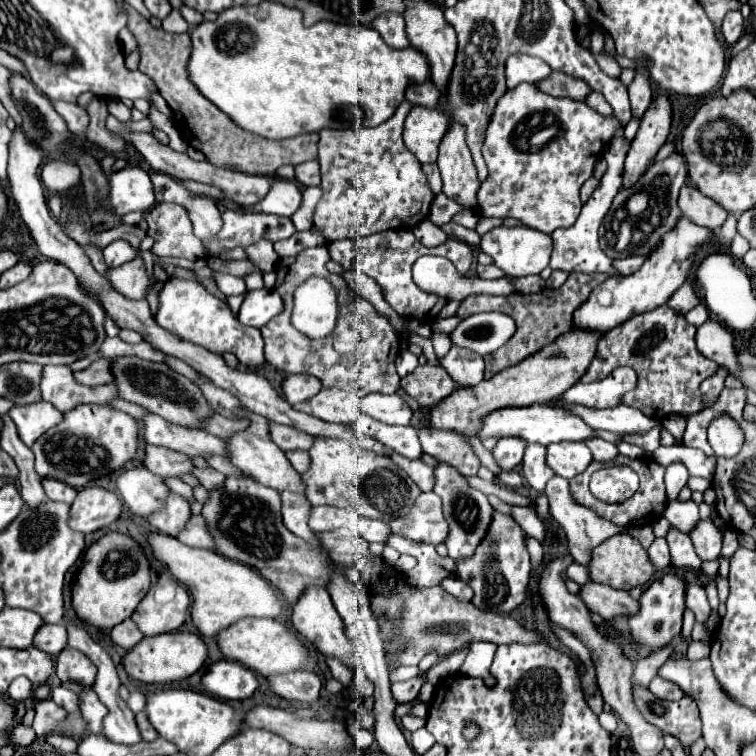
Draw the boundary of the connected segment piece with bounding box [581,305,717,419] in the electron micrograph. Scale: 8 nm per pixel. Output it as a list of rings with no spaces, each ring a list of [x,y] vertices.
[[[659,305],[651,313],[639,313],[639,317],[631,317],[631,321],[617,325],[601,337],[597,355],[581,381],[591,383],[607,377],[619,365],[629,365],[639,375],[639,383],[637,389],[625,397],[627,405],[633,405],[647,413],[647,417],[655,419],[663,419],[671,413],[685,417],[693,415],[703,409],[699,383],[711,377],[711,373],[717,369],[715,361],[709,361],[697,351],[695,331],[697,329],[669,305]]]

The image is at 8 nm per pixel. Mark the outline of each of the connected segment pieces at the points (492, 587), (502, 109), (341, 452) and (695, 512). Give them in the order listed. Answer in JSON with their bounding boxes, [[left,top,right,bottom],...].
[[457,511,531,615],[479,83,623,233],[301,437,421,523],[663,499,699,533]]

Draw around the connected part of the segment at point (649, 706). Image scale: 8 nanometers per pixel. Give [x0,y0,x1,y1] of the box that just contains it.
[633,689,701,749]

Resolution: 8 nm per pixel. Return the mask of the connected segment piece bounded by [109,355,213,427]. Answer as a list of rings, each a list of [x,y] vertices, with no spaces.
[[[127,355],[109,359],[109,365],[111,365],[111,373],[115,377],[117,393],[125,401],[137,403],[151,413],[159,413],[167,421],[185,425],[185,427],[199,427],[199,423],[203,419],[213,415],[213,411],[211,411],[209,403],[205,401],[203,393],[199,391],[199,387],[193,381],[189,381],[187,377],[169,369],[167,365],[145,361],[139,357],[127,357]]]

